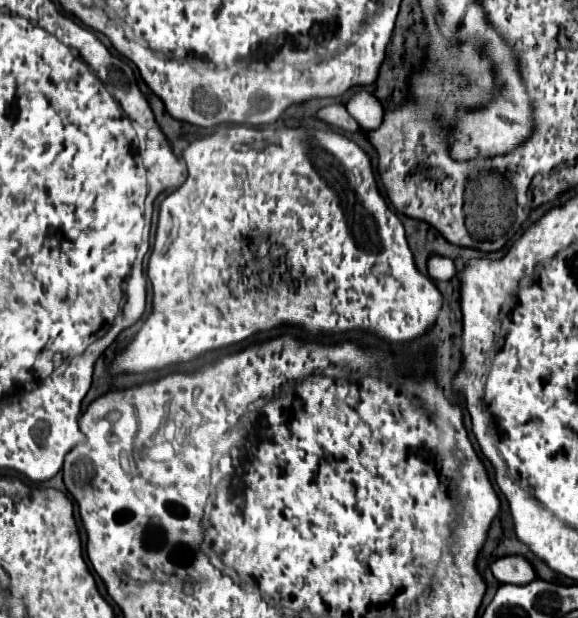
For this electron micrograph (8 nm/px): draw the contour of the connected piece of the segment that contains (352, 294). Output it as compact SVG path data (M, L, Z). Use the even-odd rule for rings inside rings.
M218 126L216 132L202 136L202 138L196 138L192 144L188 144L182 150L182 158L188 166L188 178L176 192L166 196L160 204L154 250L152 250L152 256L148 262L148 278L152 282L152 292L154 292L154 310L146 318L146 322L142 324L142 328L138 330L134 340L124 350L120 350L116 354L116 358L110 362L108 372L112 376L148 374L148 372L158 372L158 370L164 370L164 368L170 368L176 364L192 362L210 350L228 348L232 344L244 342L254 337L258 332L270 330L270 328L280 326L280 324L302 326L312 335L321 332L324 334L342 334L348 330L362 330L362 332L370 332L370 334L374 334L380 340L386 340L390 344L412 342L412 340L424 336L436 324L436 320L442 312L442 306L444 306L444 298L442 298L440 290L436 288L436 284L432 282L432 278L420 274L420 270L416 268L414 256L412 256L408 242L406 242L406 236L404 236L404 226L402 226L400 218L396 216L396 212L390 210L390 206L386 204L386 200L382 198L382 194L378 190L376 172L372 168L372 160L370 160L368 152L364 152L354 140L350 140L350 138L346 138L334 130L304 128L304 126L300 126L300 128L278 128L278 130L272 130L272 128L258 130L258 128L250 128L250 126ZM257 238L263 238L256 250L257 258L270 256L275 259L273 267L269 268L270 270L259 271L251 263L245 262L243 258L250 249L251 241ZM378 252L380 252L380 264L388 266L388 270L386 270L386 274L374 276L372 266L378 262ZM285 280L293 282L298 286L298 290L293 293L293 290L287 287ZM268 282L272 282L276 286L276 290L266 290Z

